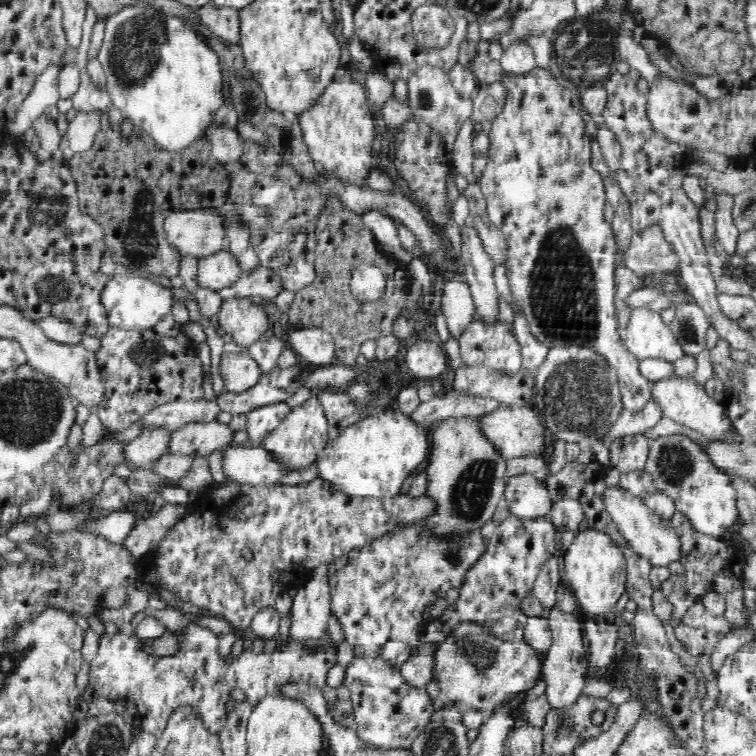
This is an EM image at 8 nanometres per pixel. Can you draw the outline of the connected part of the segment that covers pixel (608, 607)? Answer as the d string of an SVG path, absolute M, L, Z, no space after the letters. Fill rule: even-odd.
M587 528L583 532L576 531L574 541L564 552L564 579L573 590L579 608L584 613L608 619L613 613L619 598L626 592L627 562L621 550L610 535L599 530Z

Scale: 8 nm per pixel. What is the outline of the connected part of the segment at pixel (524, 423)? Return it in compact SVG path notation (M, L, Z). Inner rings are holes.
M532 406L528 407L504 407L496 409L494 412L486 415L476 416L478 427L484 433L498 453L506 460L511 458L521 458L527 454L537 455L543 458L546 453L547 430L542 424L537 411Z

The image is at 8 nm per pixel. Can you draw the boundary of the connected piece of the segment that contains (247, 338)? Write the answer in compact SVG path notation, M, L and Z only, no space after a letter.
M230 298L223 302L217 320L224 330L232 334L233 340L240 346L247 348L252 343L262 339L268 330L268 315L261 306L251 304L250 298Z

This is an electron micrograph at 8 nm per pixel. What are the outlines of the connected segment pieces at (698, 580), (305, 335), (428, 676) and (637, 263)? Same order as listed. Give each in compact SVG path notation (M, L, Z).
M675 512L673 518L669 521L674 531L680 539L680 562L684 566L684 572L674 578L674 588L666 584L662 590L668 594L663 594L666 602L670 604L672 614L670 614L670 625L676 629L683 622L683 616L686 611L696 604L704 594L717 591L723 593L726 599L725 612L723 616L731 625L731 628L744 627L748 625L750 614L744 605L744 595L742 591L743 566L748 555L745 554L744 546L736 545L726 538L714 538L696 530L680 512Z
M321 329L296 330L289 336L289 348L306 362L325 367L337 364L335 338Z
M422 643L417 653L400 667L400 674L406 684L414 688L426 688L426 684L432 680L432 670L434 670L432 654L434 654L434 645Z
M654 226L632 238L623 258L618 260L618 266L630 270L639 278L647 278L658 274L676 274L679 261L664 241L659 228Z

